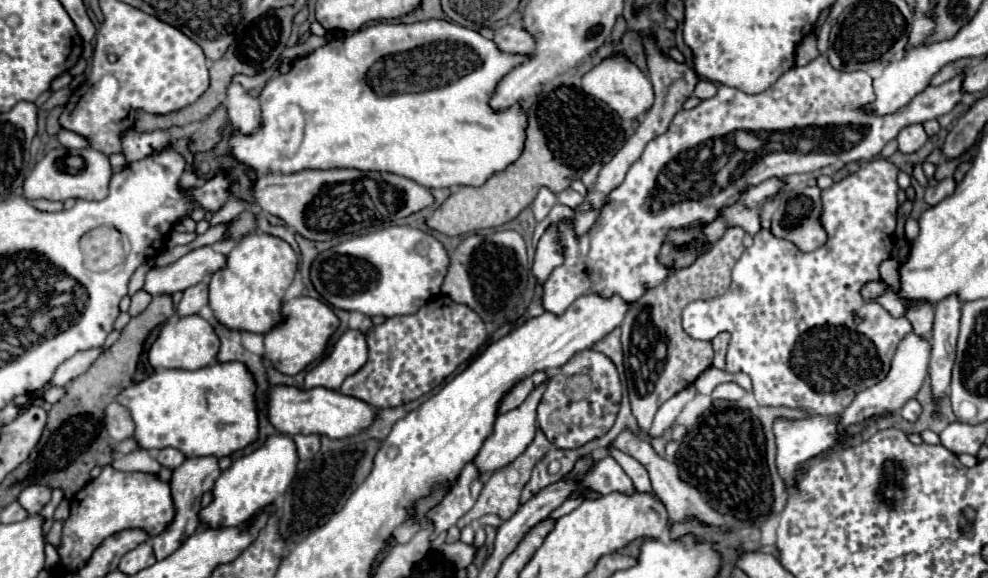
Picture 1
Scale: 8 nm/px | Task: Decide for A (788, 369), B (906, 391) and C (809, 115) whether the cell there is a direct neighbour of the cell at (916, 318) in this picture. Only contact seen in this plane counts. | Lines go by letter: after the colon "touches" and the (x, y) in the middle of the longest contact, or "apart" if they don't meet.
A: touches (909, 321)
B: touches (920, 334)
C: apart

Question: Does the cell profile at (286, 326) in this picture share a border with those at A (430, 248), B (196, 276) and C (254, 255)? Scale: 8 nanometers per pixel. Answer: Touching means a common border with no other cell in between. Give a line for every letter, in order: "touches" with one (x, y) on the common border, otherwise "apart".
A: touches (326, 302)
B: apart
C: touches (277, 322)

